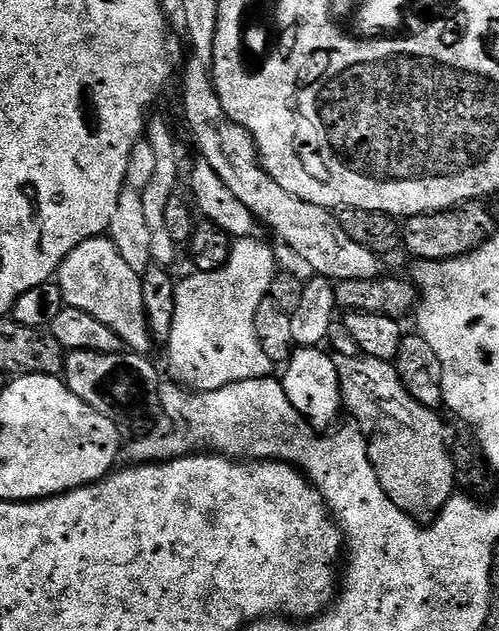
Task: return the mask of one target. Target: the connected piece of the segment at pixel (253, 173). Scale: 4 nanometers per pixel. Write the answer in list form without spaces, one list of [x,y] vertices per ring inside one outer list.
[[[191,55],[186,64],[186,74],[182,78],[182,112],[186,115],[186,124],[194,135],[194,144],[198,147],[201,159],[216,170],[216,174],[224,181],[224,186],[248,206],[248,210],[257,221],[268,224],[311,268],[314,276],[324,276],[335,282],[340,280],[376,280],[383,275],[383,261],[372,250],[364,250],[360,242],[352,242],[348,234],[344,234],[344,226],[340,226],[337,215],[331,209],[321,208],[312,202],[304,202],[304,198],[296,198],[296,194],[288,194],[258,157],[258,148],[254,144],[254,136],[244,130],[232,118],[228,118],[228,110],[224,110],[224,102],[220,102],[218,91],[214,85],[212,68],[203,57]]]

